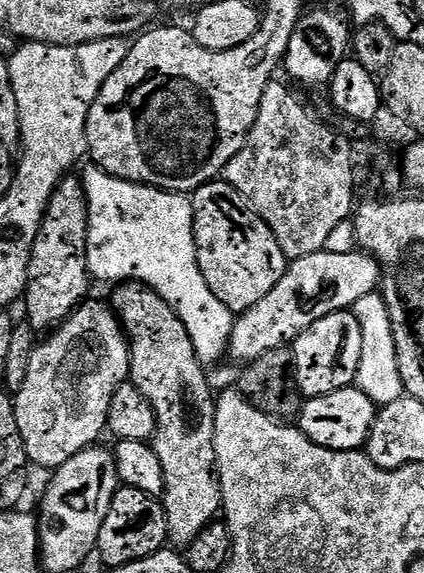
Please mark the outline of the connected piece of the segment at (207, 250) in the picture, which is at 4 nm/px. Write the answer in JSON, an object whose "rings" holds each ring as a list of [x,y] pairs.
{"rings":[[[214,181],[204,183],[199,190],[192,192],[193,200],[193,236],[195,237],[195,249],[199,269],[203,273],[203,281],[227,305],[227,309],[234,313],[240,313],[251,309],[251,305],[259,305],[279,281],[283,281],[283,273],[289,268],[290,260],[285,258],[279,241],[275,241],[275,233],[261,218],[254,213],[251,205],[239,194],[230,183]]]}

